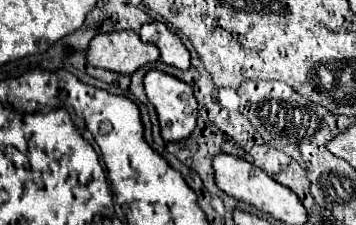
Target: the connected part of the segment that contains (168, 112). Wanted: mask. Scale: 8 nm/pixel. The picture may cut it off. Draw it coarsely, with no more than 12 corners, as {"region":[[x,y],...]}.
{"region":[[152,69],[144,93],[162,139],[194,131],[198,103],[184,81]]}

